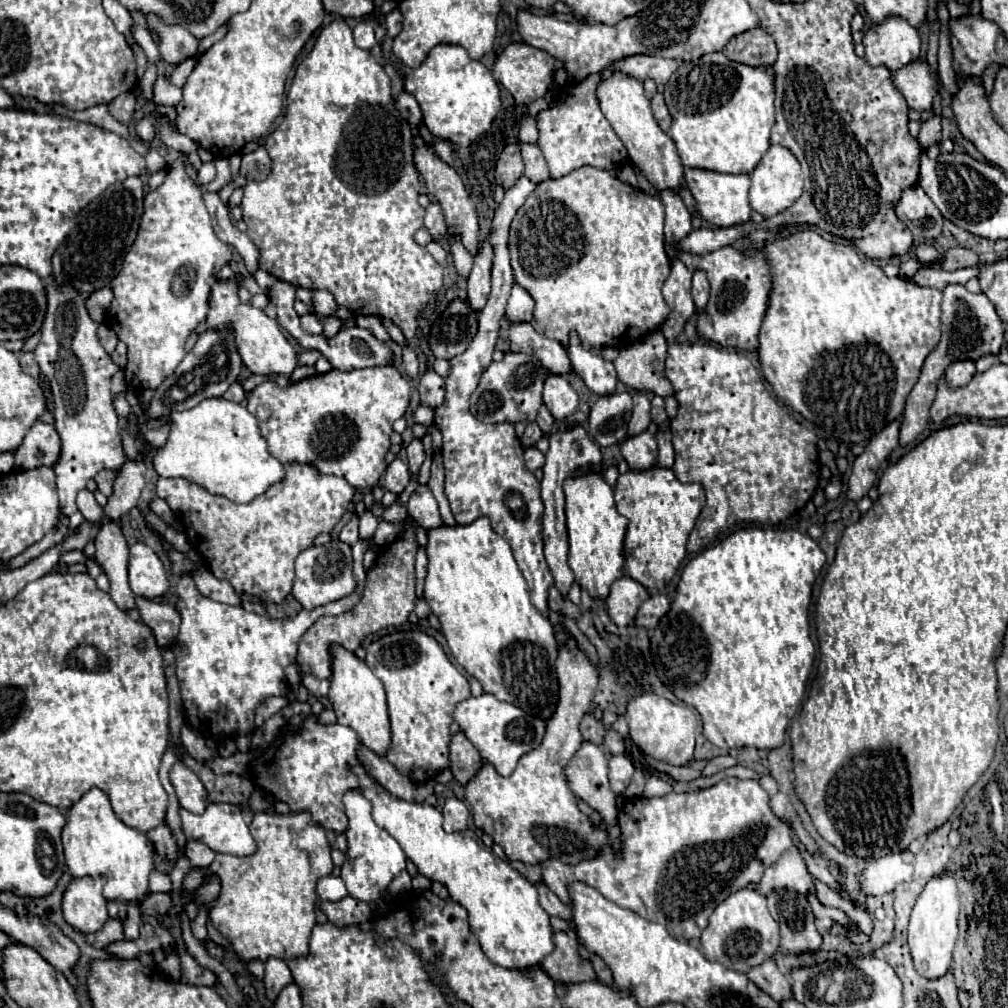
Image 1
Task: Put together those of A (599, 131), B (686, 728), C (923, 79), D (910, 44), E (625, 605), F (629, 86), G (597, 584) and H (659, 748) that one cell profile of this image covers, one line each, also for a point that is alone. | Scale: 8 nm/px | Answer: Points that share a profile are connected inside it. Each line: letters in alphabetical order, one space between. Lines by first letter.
A
B H
C
D
E
F
G

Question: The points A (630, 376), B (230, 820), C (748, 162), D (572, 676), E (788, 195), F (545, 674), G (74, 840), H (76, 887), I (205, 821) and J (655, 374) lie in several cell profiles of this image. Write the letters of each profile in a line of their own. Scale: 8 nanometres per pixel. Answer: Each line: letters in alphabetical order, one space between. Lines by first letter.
A J
B I
C
D
E
F
G
H

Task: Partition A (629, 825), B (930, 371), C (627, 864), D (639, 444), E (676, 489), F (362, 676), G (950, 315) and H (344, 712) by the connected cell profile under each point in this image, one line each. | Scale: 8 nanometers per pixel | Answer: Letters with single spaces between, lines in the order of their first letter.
A C
B G
D
E
F H

